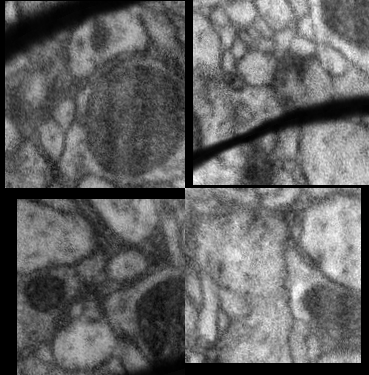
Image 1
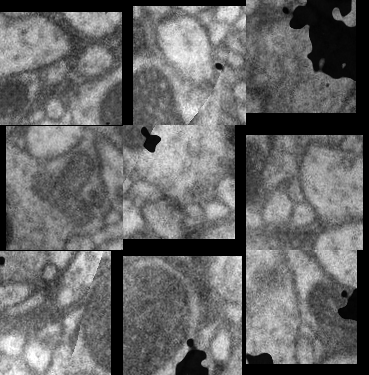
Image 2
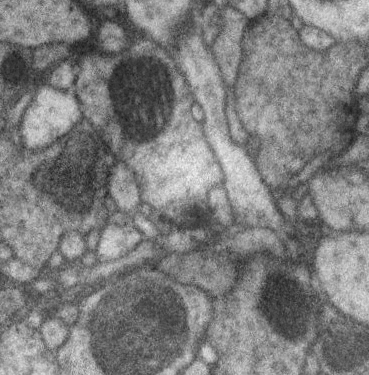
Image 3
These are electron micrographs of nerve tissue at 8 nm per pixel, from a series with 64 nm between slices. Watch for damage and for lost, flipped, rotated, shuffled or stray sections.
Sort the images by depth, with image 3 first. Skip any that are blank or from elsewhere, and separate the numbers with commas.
3, 2, 1

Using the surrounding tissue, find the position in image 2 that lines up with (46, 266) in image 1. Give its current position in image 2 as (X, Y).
(14, 74)

